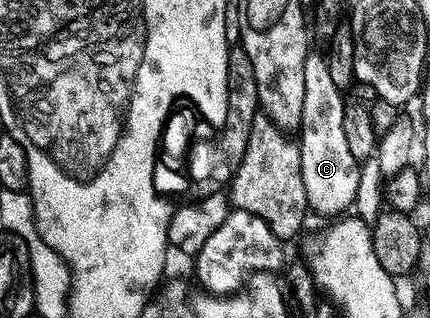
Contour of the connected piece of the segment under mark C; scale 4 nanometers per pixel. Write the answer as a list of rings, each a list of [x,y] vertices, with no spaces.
[[[315,50],[310,51],[305,60],[304,69],[304,103],[302,105],[301,122],[299,133],[301,138],[297,140],[301,152],[302,182],[305,184],[306,200],[308,207],[323,216],[342,215],[346,213],[355,202],[357,188],[360,180],[360,163],[353,158],[348,147],[345,131],[343,129],[343,118],[346,107],[344,93],[339,90],[330,77],[326,57]]]

